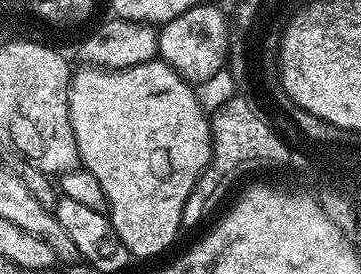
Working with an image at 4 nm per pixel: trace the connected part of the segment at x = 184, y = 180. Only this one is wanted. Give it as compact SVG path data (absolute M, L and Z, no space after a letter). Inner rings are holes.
M154 59L147 63L139 63L135 67L126 69L98 69L96 67L82 68L82 73L72 78L69 89L69 115L72 119L77 145L80 147L81 159L84 168L103 183L103 189L109 199L108 216L111 218L119 239L127 247L127 251L134 258L157 257L177 237L177 232L183 229L183 207L195 187L195 183L201 177L202 171L209 166L209 158L213 156L213 134L209 131L210 118L202 109L197 98L197 91L188 81L184 81L171 66L160 59Z

